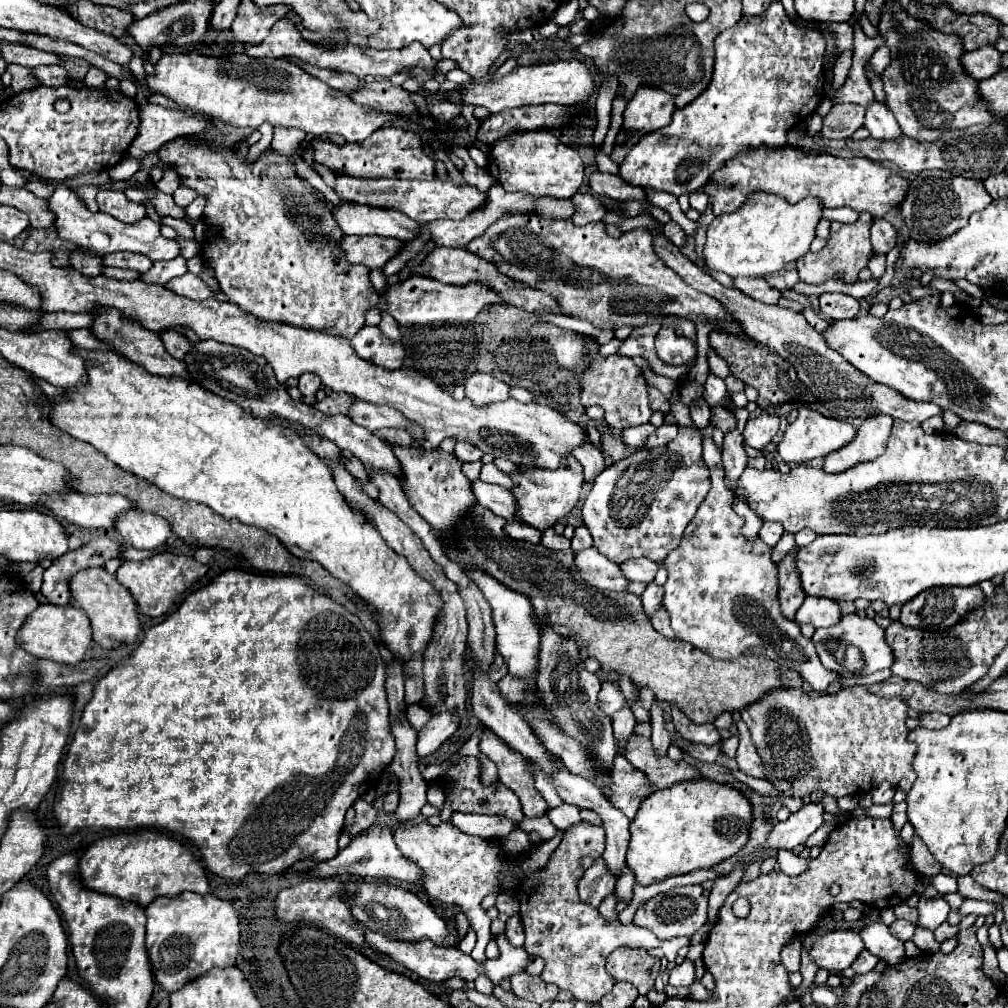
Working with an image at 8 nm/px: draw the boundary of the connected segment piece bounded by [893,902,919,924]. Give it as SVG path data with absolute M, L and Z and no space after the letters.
M903 902L903 904L895 906L893 910L895 910L895 916L897 916L897 918L903 918L903 920L909 920L909 922L917 924L917 918L919 918L917 908L911 908L911 906L907 906L907 904Z

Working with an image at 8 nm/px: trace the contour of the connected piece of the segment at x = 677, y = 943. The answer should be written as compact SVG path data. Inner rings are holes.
M579 822L565 830L565 836L559 848L551 854L549 864L543 870L533 872L529 878L517 886L517 900L521 904L521 922L525 928L525 950L529 954L541 956L545 960L545 968L541 978L545 982L557 984L561 990L573 994L575 1000L599 1002L615 984L613 976L605 970L607 956L621 948L661 948L665 958L673 962L680 948L690 945L690 937L674 937L660 940L647 932L647 928L639 928L635 924L621 924L619 920L609 920L599 914L591 904L583 904L577 896L577 882L583 876L583 868L579 860L583 856L599 858L605 850L605 832L601 826Z

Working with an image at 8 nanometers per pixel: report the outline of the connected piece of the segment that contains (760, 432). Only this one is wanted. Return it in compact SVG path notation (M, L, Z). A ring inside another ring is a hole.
M763 412L763 414L757 414L757 416L749 418L745 434L743 434L745 444L749 444L755 450L761 450L777 434L779 422L781 422L781 418L777 414L773 414L773 412Z

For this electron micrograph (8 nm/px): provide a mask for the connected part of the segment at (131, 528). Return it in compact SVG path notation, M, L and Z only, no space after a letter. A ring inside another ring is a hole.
M139 510L119 514L113 528L123 536L129 546L145 550L159 548L171 534L171 526L167 524L167 520L163 522L161 516L143 514Z

